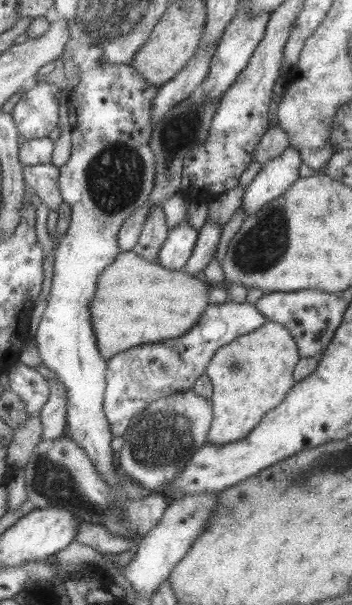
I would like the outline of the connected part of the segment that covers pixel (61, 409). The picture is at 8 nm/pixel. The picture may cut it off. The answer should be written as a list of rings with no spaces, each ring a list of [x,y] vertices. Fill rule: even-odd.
[[[39,363],[35,370],[41,374],[47,381],[50,392],[47,401],[43,402],[41,409],[37,412],[38,421],[40,421],[41,431],[40,440],[57,439],[65,434],[65,390],[64,387],[56,381],[56,375],[49,371],[47,367]]]

